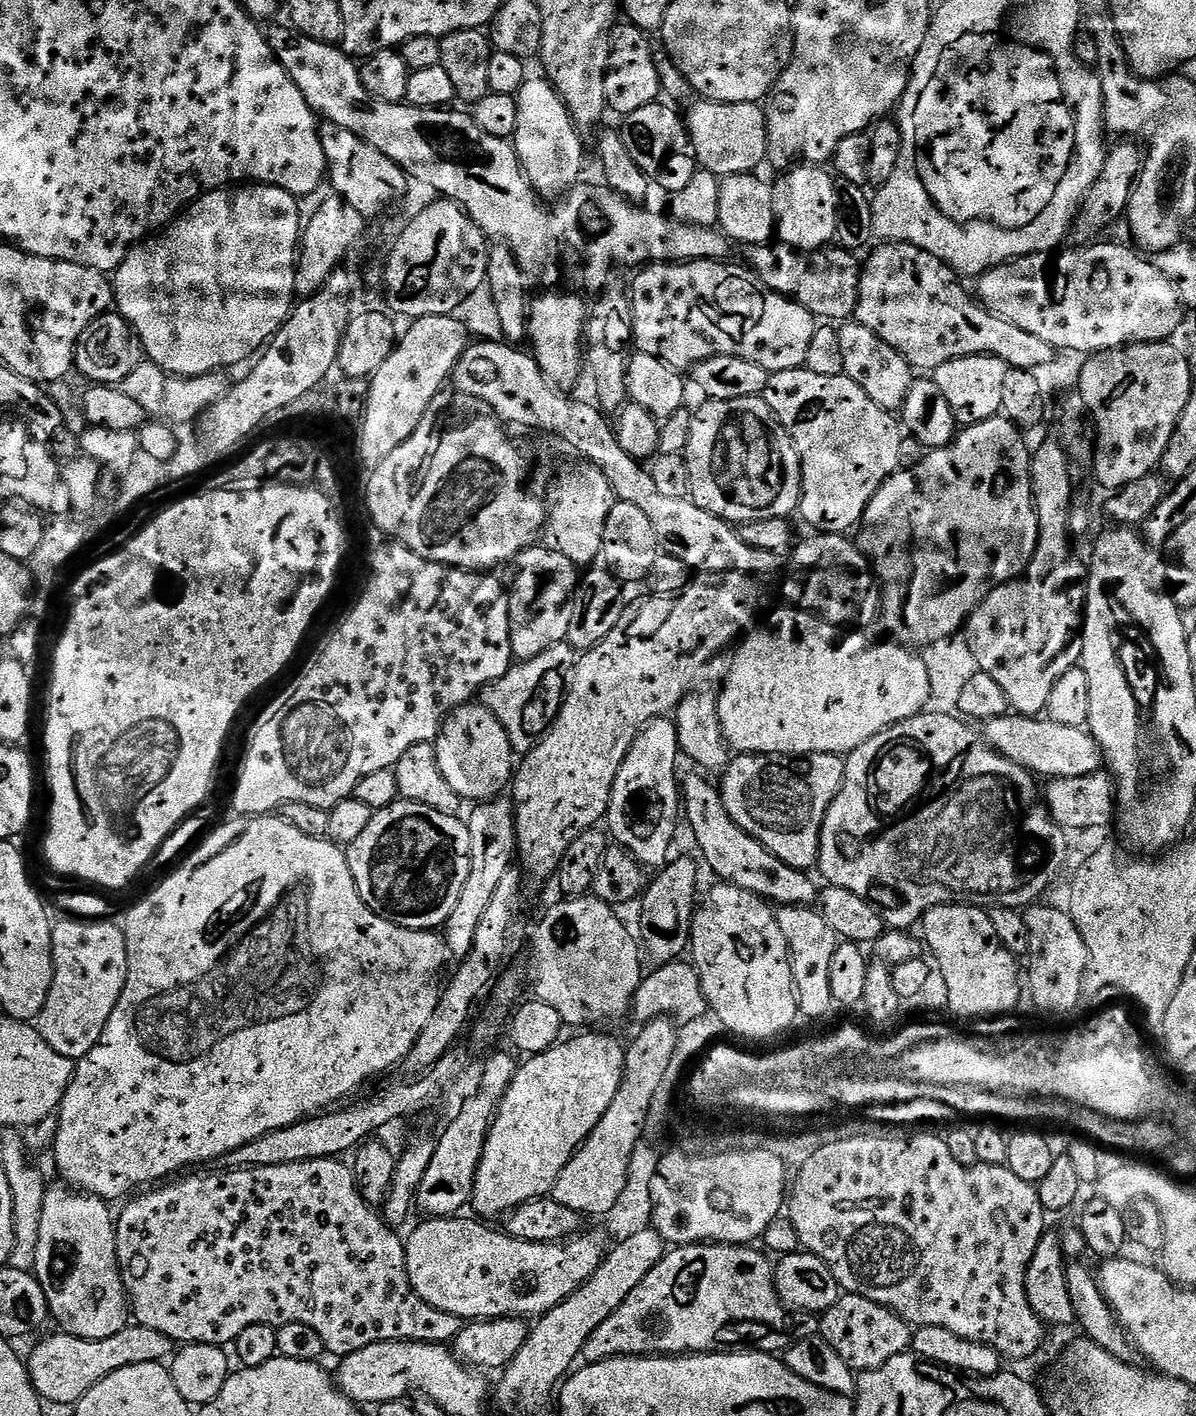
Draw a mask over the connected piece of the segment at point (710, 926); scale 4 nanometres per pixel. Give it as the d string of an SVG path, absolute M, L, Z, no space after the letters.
M716 882L693 915L690 956L691 952L690 963L700 979L704 1000L710 1011L717 1016L719 1027L723 1031L733 1032L744 1040L772 1040L775 1036L782 1035L798 1020L796 987L792 985L788 940L782 938L782 930L769 901L733 884Z

